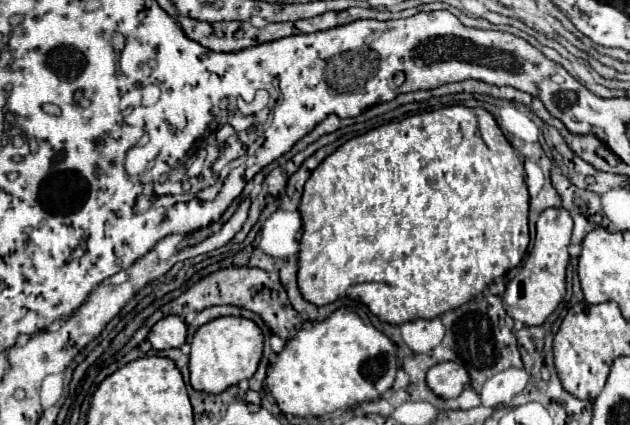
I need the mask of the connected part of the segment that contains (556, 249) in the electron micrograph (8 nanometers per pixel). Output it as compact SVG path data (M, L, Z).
M546 208L536 222L536 240L528 258L522 262L518 276L514 276L502 296L502 306L512 320L520 320L526 326L540 326L556 310L566 294L566 266L568 244L572 236L572 218L564 208Z

